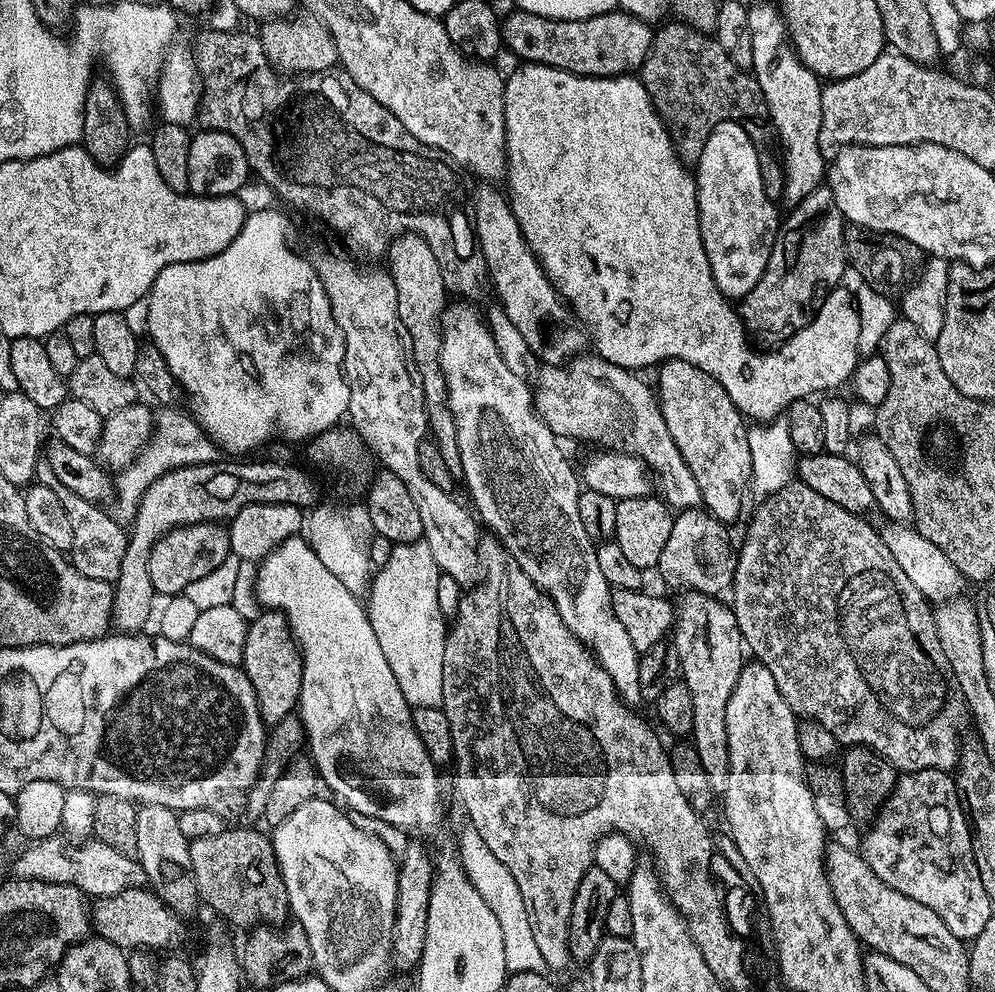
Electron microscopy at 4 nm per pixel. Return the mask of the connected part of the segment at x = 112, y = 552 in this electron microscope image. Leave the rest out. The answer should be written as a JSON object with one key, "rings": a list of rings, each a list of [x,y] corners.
{"rings":[[[40,462],[36,466],[35,483],[42,486],[50,486],[50,490],[54,490],[58,494],[58,498],[62,502],[62,510],[66,510],[66,522],[70,522],[72,527],[72,546],[70,549],[70,563],[86,578],[98,578],[102,582],[112,584],[118,578],[118,574],[122,570],[122,558],[126,554],[126,546],[128,545],[128,532],[115,520],[112,516],[107,516],[103,512],[103,507],[97,506],[93,501],[86,498],[78,498],[78,494],[74,494],[70,490],[66,490],[62,486],[62,482],[58,482],[58,478],[54,478],[54,470],[50,470],[47,462]]]}

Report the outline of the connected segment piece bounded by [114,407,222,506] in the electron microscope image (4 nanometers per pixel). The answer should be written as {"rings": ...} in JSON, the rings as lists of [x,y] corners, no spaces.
{"rings":[[[175,407],[159,409],[154,420],[154,433],[147,448],[141,452],[135,464],[124,469],[114,480],[118,500],[129,506],[139,504],[144,491],[158,479],[163,472],[173,468],[184,468],[188,464],[214,464],[221,459],[222,452],[217,444],[209,438],[191,415],[176,412]]]}

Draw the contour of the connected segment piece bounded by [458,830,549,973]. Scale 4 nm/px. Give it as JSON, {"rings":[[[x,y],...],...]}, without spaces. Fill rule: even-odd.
{"rings":[[[465,830],[461,834],[458,855],[470,882],[474,882],[474,890],[482,894],[482,902],[486,902],[490,910],[494,910],[494,918],[498,918],[498,926],[502,926],[502,942],[506,946],[506,966],[509,973],[547,973],[549,969],[538,951],[538,942],[534,942],[532,916],[522,898],[522,890],[518,890],[518,882],[514,882],[510,870],[506,870],[506,866],[502,866],[502,862],[498,862],[498,858],[490,854],[490,846],[486,846],[480,835],[471,830]]]}

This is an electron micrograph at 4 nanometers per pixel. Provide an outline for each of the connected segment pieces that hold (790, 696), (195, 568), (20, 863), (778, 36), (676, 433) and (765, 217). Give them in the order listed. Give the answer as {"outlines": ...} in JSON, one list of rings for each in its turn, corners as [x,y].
{"outlines":[[[[793,482],[782,486],[782,490],[771,493],[756,508],[752,516],[752,525],[744,536],[744,545],[738,548],[735,557],[736,570],[732,573],[730,589],[730,607],[736,616],[738,630],[746,645],[757,661],[774,674],[774,682],[778,682],[778,690],[782,698],[795,712],[797,717],[815,721],[822,725],[841,746],[859,746],[871,749],[876,755],[892,763],[893,768],[901,773],[918,770],[942,770],[951,773],[959,765],[962,751],[960,735],[964,727],[969,727],[970,717],[966,698],[962,694],[962,686],[958,686],[958,678],[954,678],[954,670],[950,670],[950,662],[946,662],[946,653],[942,650],[942,642],[938,638],[934,608],[924,595],[906,578],[902,566],[894,562],[894,554],[886,546],[883,535],[875,532],[864,516],[850,514],[850,510],[842,510],[830,498],[822,498],[818,490],[810,490],[810,486]]],[[[219,523],[187,524],[185,528],[175,528],[173,532],[166,533],[152,548],[148,555],[148,577],[161,597],[179,596],[192,582],[220,566],[229,554],[228,534]]],[[[63,835],[46,836],[27,845],[29,848],[14,860],[14,872],[21,880],[41,880],[69,884],[81,888],[85,897],[103,898],[122,894],[128,888],[145,887],[143,868],[135,859],[118,854],[114,846],[106,846],[95,838],[87,842],[69,842]]],[[[756,4],[748,8],[748,26],[750,43],[753,46],[753,64],[751,75],[756,77],[756,88],[764,95],[764,104],[768,107],[768,116],[780,135],[780,144],[784,147],[783,167],[783,199],[796,204],[807,192],[822,184],[826,176],[826,153],[820,149],[820,127],[822,126],[822,87],[821,77],[815,76],[800,61],[795,48],[788,38],[788,26],[784,22],[781,9],[772,4]]],[[[666,360],[659,365],[658,372],[658,399],[666,418],[666,430],[670,430],[678,454],[682,454],[686,466],[690,466],[690,474],[694,474],[694,482],[698,482],[703,507],[717,520],[729,522],[739,512],[744,488],[746,492],[752,476],[745,417],[740,415],[734,402],[730,402],[720,383],[698,370],[698,366],[681,360]]],[[[735,119],[716,121],[712,133],[702,146],[700,160],[694,165],[698,214],[706,258],[710,258],[710,270],[714,274],[714,282],[718,282],[718,290],[722,290],[722,294],[729,298],[743,298],[747,292],[754,290],[754,286],[758,286],[758,278],[762,278],[770,258],[772,243],[782,228],[780,216],[776,213],[777,205],[766,196],[762,186],[758,146],[752,141],[751,134],[736,123],[740,122]]]]}

